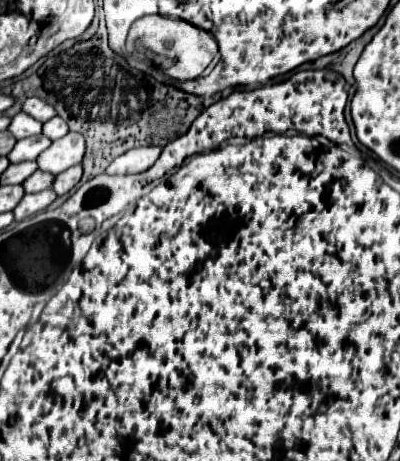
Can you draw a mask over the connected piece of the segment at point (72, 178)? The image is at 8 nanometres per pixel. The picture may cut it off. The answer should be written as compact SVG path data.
M74 165L74 167L66 169L64 173L56 175L56 181L54 181L52 189L54 189L58 195L66 195L72 187L78 185L78 181L80 181L80 177L82 177L82 171L84 171L82 165Z

